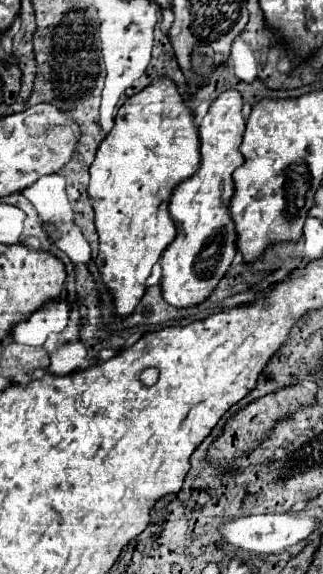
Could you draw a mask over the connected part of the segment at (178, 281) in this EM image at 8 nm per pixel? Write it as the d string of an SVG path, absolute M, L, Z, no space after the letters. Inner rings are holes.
M227 89L223 91L209 107L207 115L201 121L199 127L199 139L201 139L201 167L199 171L179 183L179 187L173 191L171 201L169 201L169 213L171 219L177 227L177 237L167 245L167 249L163 251L163 277L161 277L161 287L163 287L163 299L173 305L173 307L191 307L197 305L201 301L205 301L209 297L209 293L215 289L215 285L219 283L219 279L227 273L235 253L237 253L237 231L235 231L235 223L231 217L231 209L229 209L229 201L235 193L235 183L233 183L233 171L243 163L243 155L239 151L239 143L245 131L245 117L243 117L243 97L237 89Z

